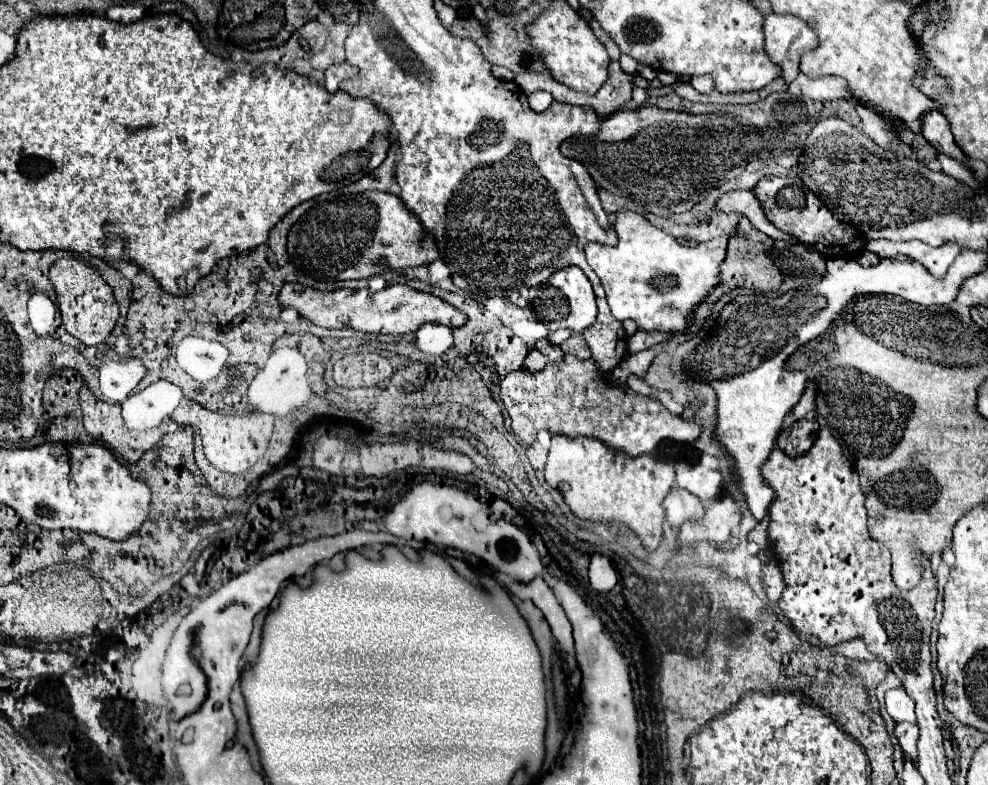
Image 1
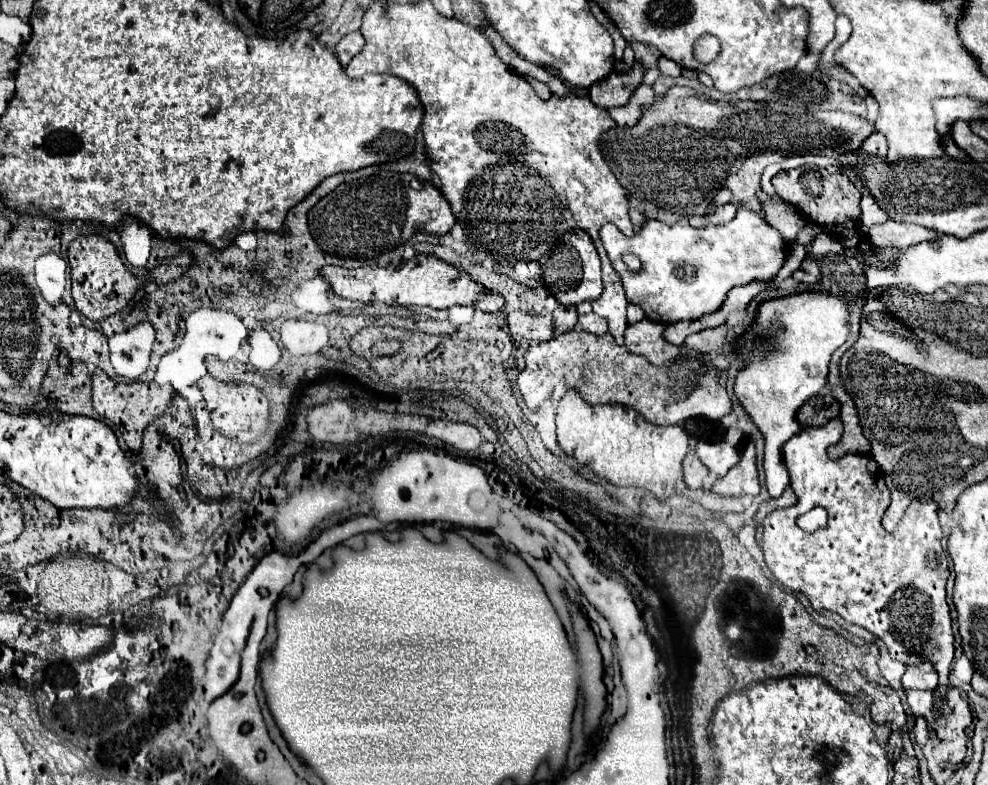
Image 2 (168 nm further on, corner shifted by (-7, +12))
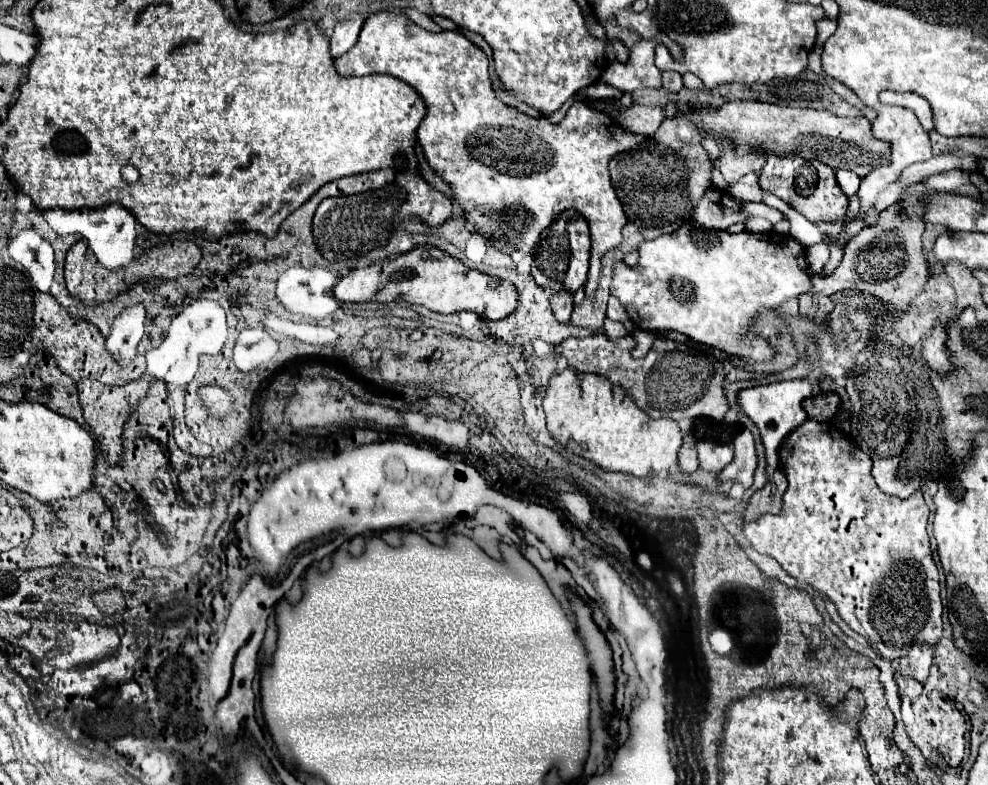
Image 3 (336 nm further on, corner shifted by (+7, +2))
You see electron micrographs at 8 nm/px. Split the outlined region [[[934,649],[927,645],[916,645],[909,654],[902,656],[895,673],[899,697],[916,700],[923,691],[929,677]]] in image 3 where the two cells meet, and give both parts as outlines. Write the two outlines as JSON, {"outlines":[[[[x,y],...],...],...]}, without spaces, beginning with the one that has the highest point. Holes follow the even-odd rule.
{"outlines":[[[[916,645],[909,654],[902,656],[895,676],[912,678],[924,684],[929,677],[934,649],[927,645]]],[[[896,676],[899,697],[906,696],[909,700],[916,700],[923,691],[924,684],[914,681],[912,678],[903,678]]]]}

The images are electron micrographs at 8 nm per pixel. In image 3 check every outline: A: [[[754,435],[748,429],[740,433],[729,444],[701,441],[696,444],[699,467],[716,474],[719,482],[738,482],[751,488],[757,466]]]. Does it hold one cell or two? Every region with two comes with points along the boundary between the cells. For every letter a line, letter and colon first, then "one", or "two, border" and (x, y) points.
A: two, border (733, 443), (733, 457), (717, 475)

